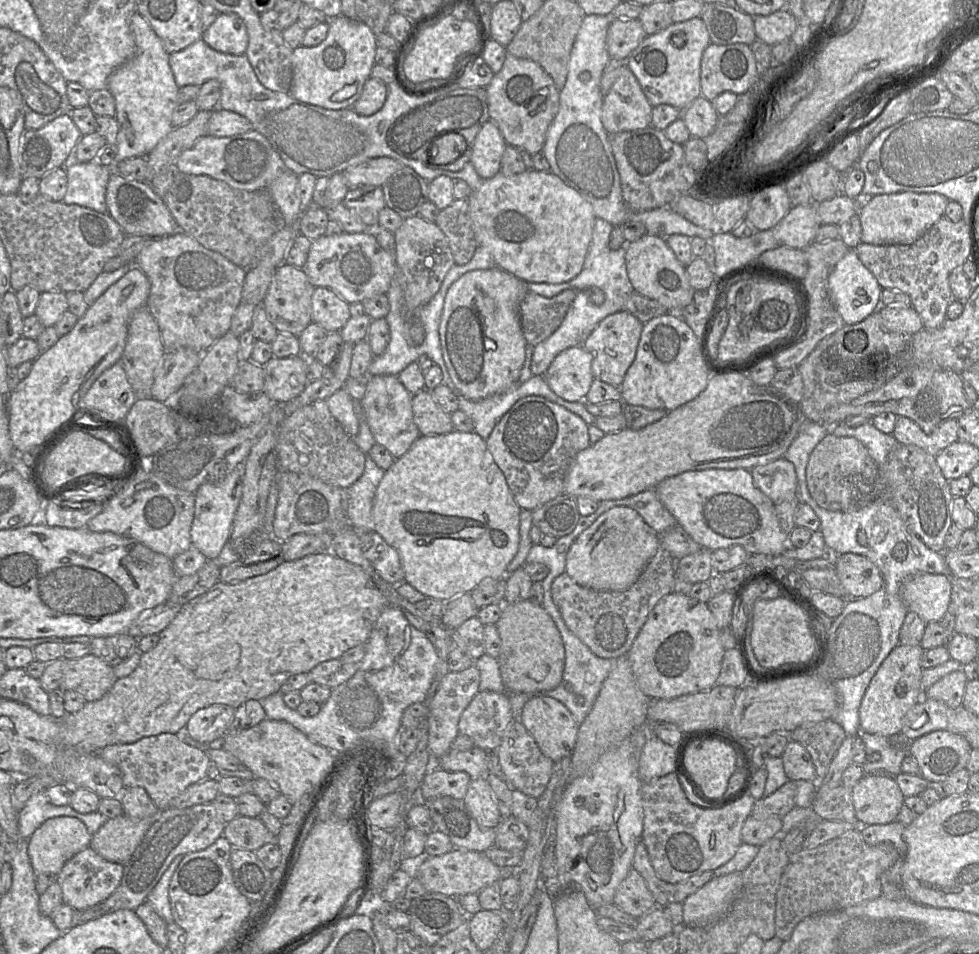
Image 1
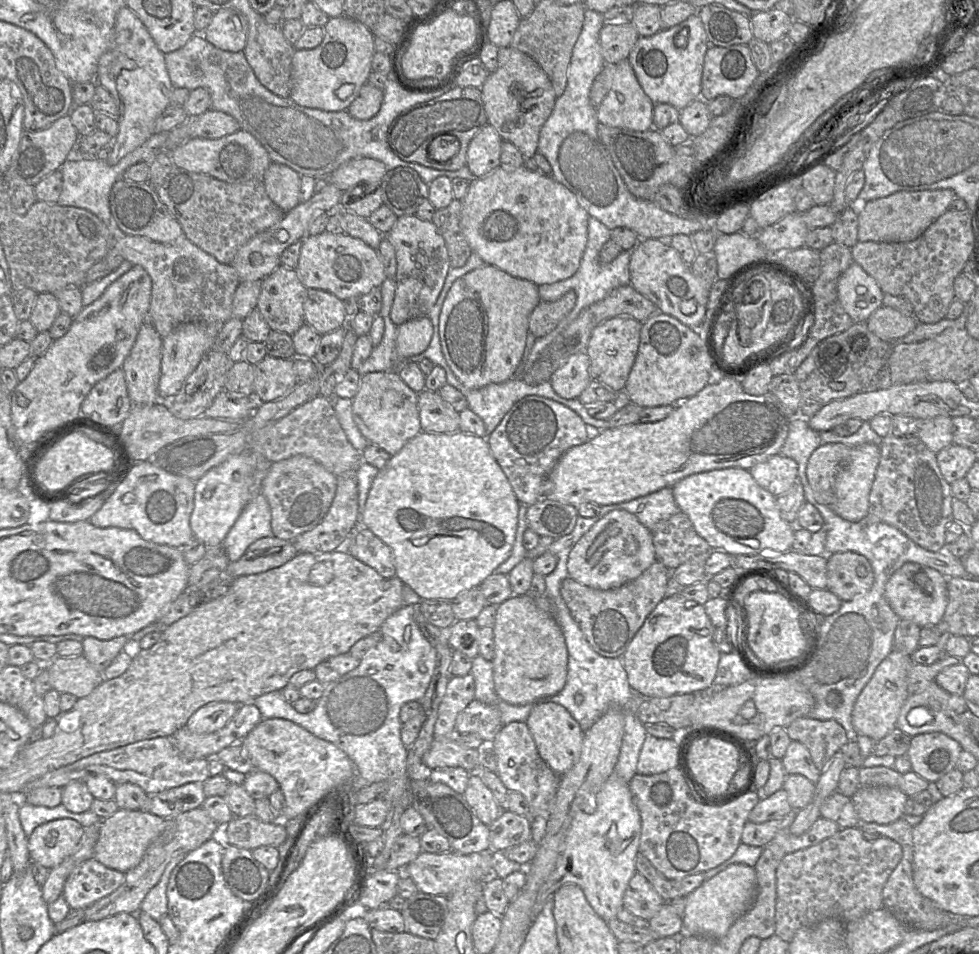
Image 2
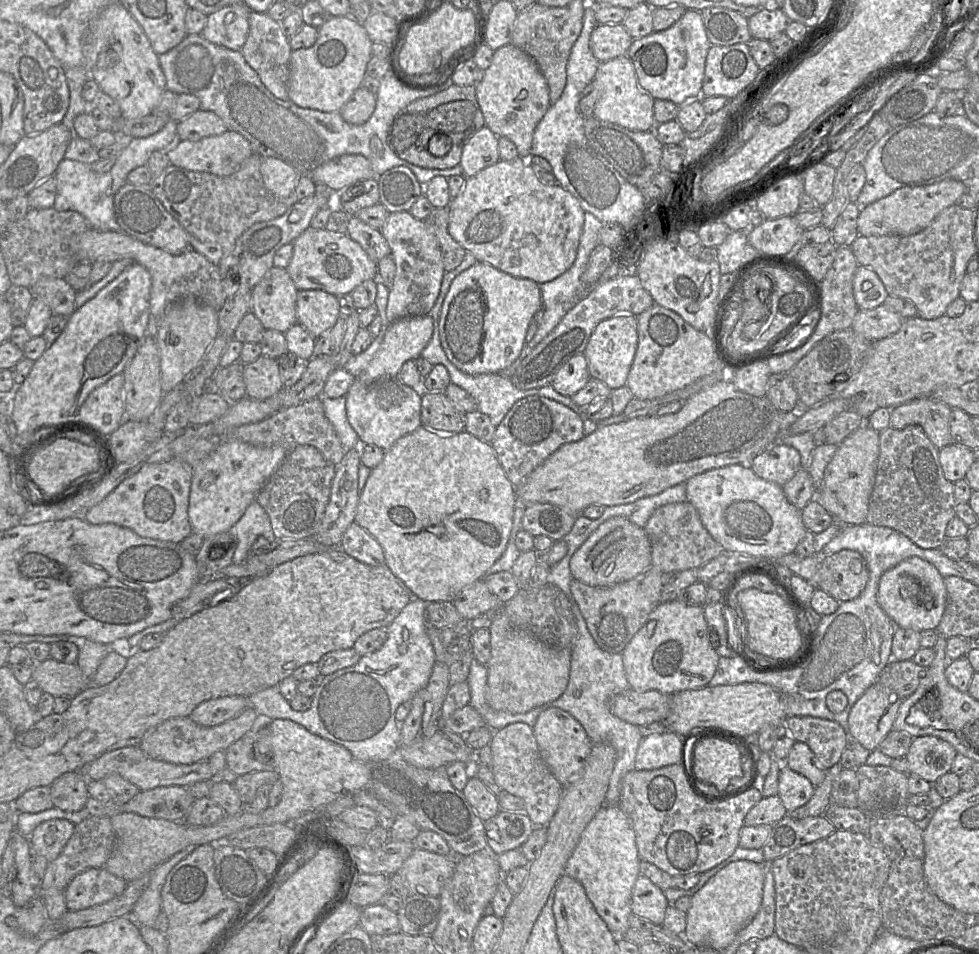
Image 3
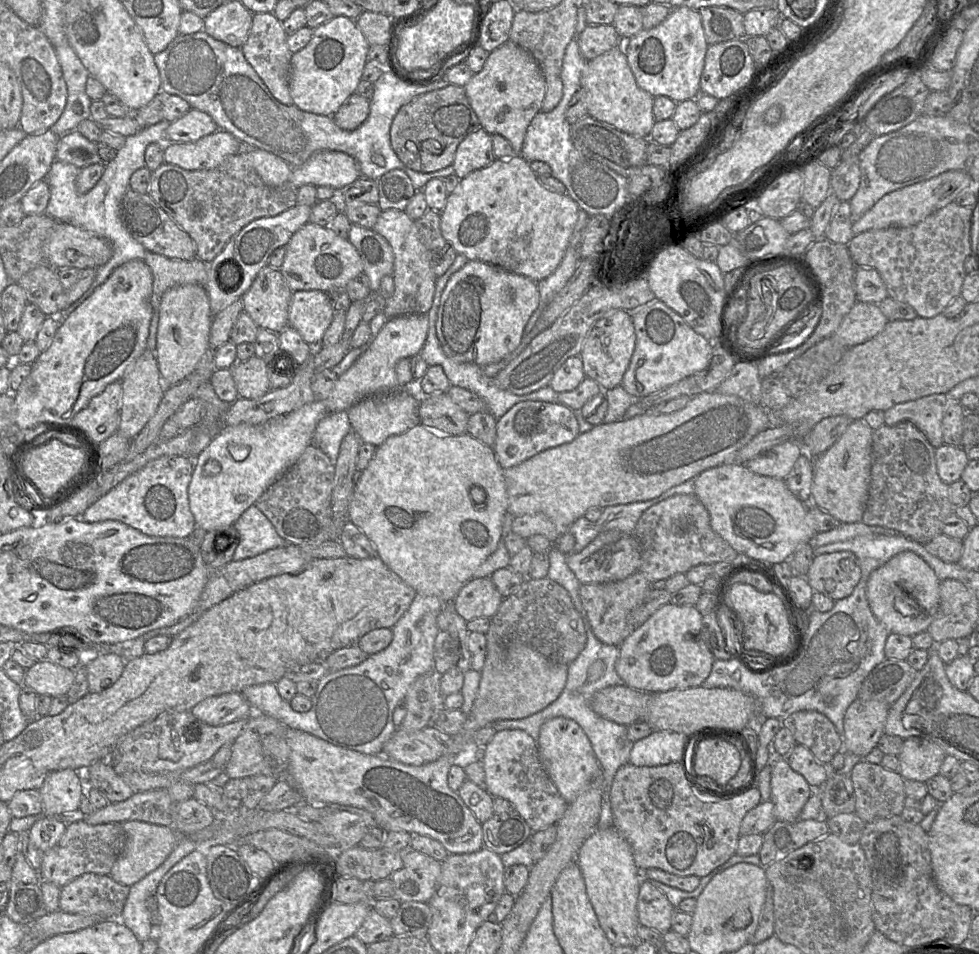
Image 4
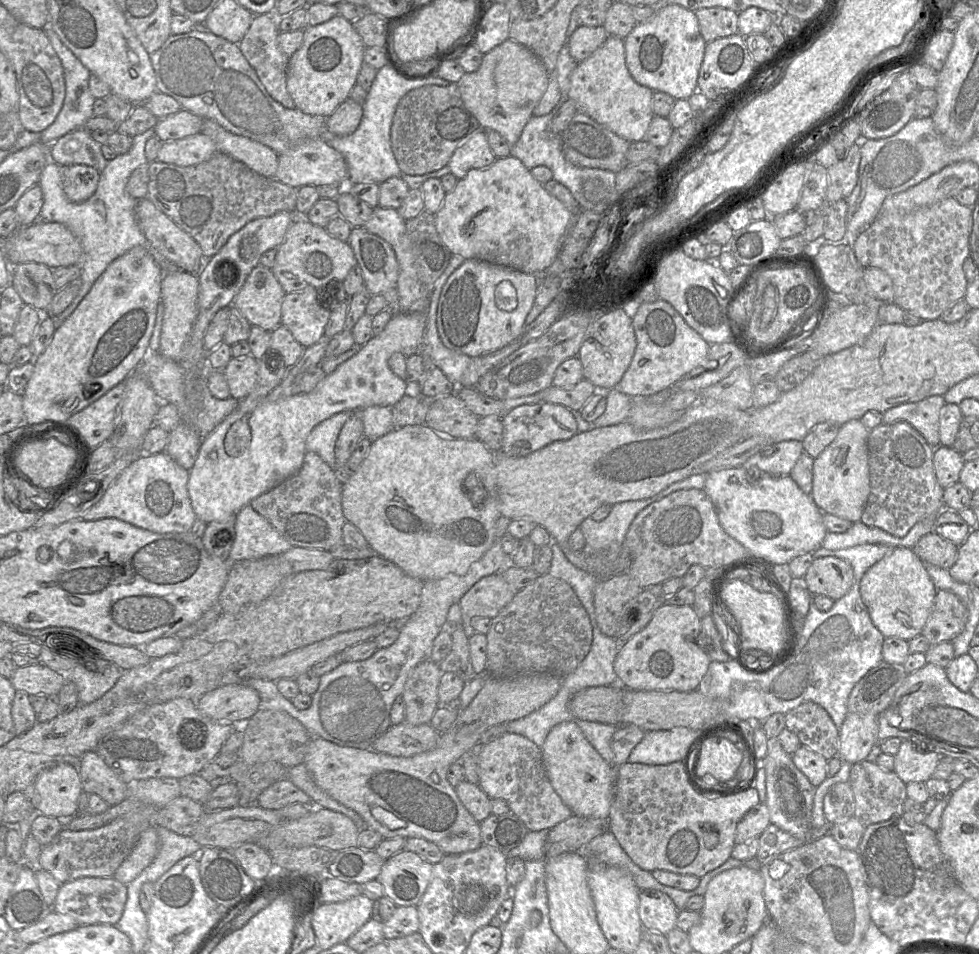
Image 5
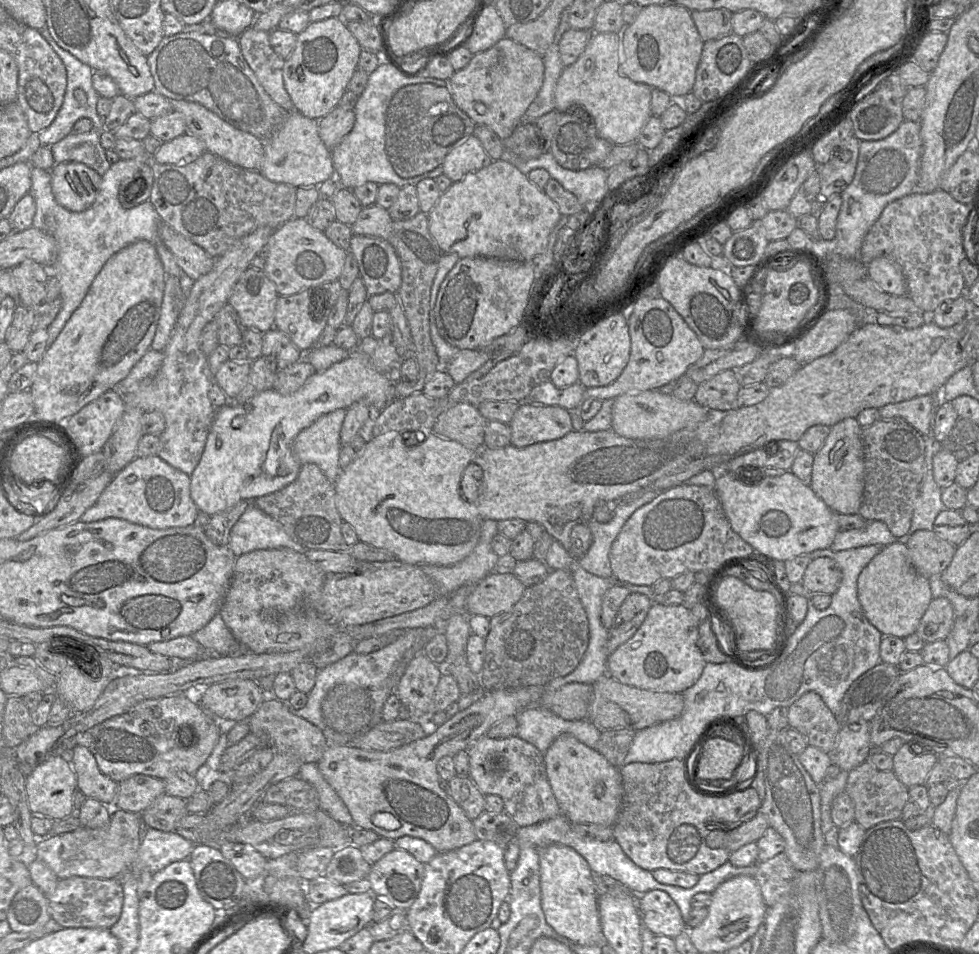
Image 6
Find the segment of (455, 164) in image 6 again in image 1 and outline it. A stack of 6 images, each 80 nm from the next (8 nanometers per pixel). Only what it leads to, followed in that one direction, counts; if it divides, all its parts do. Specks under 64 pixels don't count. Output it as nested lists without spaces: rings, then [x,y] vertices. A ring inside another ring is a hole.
[[[493,121],[485,122],[477,133],[470,162],[482,179],[494,177],[501,171],[501,159],[507,146]]]

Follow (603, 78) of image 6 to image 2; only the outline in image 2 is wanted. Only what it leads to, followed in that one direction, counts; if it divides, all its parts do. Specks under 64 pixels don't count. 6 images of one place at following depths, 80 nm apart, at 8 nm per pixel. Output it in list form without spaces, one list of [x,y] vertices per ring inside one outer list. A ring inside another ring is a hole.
[[[628,59],[615,64],[610,89],[596,108],[598,122],[609,127],[646,131],[653,128],[653,108],[653,102],[640,86]]]

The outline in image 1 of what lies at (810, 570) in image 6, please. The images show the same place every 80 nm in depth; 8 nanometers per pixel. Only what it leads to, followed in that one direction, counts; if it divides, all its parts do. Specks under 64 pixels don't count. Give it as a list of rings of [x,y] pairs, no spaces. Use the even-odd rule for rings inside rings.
[[[840,554],[834,556],[834,564],[847,598],[864,598],[883,586],[884,580],[879,568],[865,556]]]

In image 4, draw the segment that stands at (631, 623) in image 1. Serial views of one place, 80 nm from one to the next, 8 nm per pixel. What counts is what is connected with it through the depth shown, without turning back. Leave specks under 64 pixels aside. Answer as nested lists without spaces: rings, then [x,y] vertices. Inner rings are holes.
[[[637,571],[627,578],[608,583],[581,584],[579,596],[592,632],[604,644],[619,646],[634,630],[627,623],[628,614],[643,601],[652,582]]]

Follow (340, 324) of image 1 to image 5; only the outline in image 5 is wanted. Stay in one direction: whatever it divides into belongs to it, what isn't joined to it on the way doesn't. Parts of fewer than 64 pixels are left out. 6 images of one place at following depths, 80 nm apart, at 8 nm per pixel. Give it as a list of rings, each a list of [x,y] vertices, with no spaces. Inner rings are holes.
[[[307,286],[299,291],[286,293],[282,302],[281,325],[285,326],[304,348],[320,340],[330,317],[330,310],[320,303],[318,293],[315,287]]]

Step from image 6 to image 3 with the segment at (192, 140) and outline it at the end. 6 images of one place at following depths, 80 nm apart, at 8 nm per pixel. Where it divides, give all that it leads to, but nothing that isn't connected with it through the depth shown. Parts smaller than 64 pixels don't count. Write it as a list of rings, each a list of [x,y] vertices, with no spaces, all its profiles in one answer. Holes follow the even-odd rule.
[[[227,130],[198,141],[179,141],[166,154],[170,164],[190,171],[207,172],[217,176],[229,176],[236,172],[242,162],[254,153],[250,142],[240,133]]]

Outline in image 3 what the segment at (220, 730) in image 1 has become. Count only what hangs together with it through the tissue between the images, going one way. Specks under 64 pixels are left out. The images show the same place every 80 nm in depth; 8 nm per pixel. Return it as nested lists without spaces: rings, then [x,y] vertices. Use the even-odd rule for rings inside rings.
[[[227,696],[199,704],[190,714],[192,721],[205,727],[220,725],[239,715],[248,704],[248,697]]]

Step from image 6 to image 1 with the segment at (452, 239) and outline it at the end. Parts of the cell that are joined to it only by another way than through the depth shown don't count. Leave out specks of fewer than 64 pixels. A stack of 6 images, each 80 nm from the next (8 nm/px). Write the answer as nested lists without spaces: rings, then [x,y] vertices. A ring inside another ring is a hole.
[[[526,170],[520,174],[504,174],[501,171],[494,177],[483,179],[478,189],[471,191],[467,198],[468,214],[474,231],[477,247],[482,247],[491,255],[495,266],[516,276],[527,283],[558,284],[575,278],[582,270],[592,239],[593,226],[596,219],[592,205],[576,190],[565,184],[557,175],[549,171]]]

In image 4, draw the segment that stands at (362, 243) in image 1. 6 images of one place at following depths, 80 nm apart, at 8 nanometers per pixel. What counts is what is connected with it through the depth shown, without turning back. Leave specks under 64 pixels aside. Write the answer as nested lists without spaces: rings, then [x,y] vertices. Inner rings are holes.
[[[310,221],[292,235],[285,247],[284,261],[279,270],[293,292],[340,290],[345,288],[349,280],[363,272],[360,255],[348,238],[342,238],[334,231]]]

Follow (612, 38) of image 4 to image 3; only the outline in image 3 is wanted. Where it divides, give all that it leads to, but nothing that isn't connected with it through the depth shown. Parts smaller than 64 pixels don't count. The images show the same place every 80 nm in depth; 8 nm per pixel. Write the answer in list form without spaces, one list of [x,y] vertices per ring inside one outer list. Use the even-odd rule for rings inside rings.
[[[622,23],[598,24],[590,36],[590,49],[599,62],[626,55],[633,38]]]

